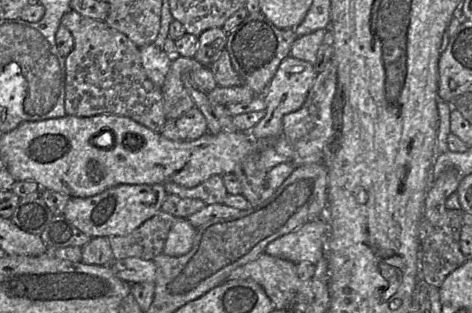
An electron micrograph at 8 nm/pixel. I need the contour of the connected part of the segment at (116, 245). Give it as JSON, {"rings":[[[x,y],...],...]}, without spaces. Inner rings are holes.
{"rings":[[[160,210],[130,234],[108,237],[114,261],[128,257],[153,260],[163,253],[169,231],[176,219]]]}

